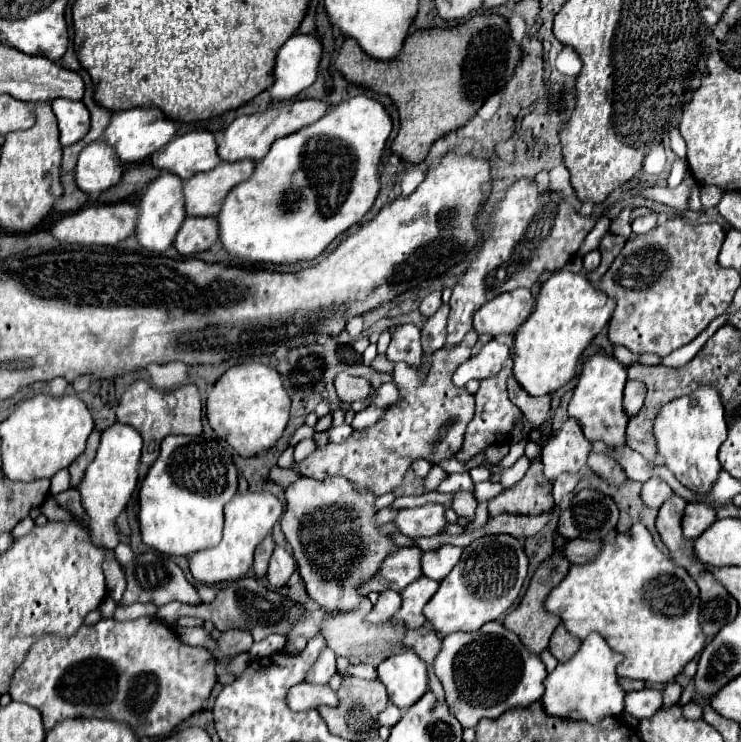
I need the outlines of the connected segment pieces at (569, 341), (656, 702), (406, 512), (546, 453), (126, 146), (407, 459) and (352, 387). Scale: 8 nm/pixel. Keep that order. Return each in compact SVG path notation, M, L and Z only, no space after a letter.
M556 271L542 283L532 315L514 333L514 377L528 395L548 395L574 377L580 353L608 325L614 299L592 287L586 275Z
M646 687L642 691L630 691L624 697L624 713L634 719L650 717L654 711L658 711L662 703L662 691L654 687Z
M424 505L416 509L400 509L396 519L392 521L400 533L418 539L418 537L432 537L444 531L446 519L444 519L444 507L442 505Z
M568 419L556 437L542 447L544 477L554 481L562 473L578 473L586 467L592 443L582 435L580 425Z
M132 107L126 111L116 111L108 129L104 131L104 141L110 143L120 157L120 161L140 161L150 157L154 151L162 149L178 131L178 123L168 119L158 107Z
M472 329L456 347L432 353L426 359L426 363L430 363L426 377L420 375L420 367L396 363L392 383L398 387L400 399L386 409L378 423L352 431L352 435L340 445L330 443L326 449L310 453L310 457L292 465L294 471L312 479L342 475L354 483L358 491L384 495L400 487L404 473L416 459L430 459L430 463L440 463L442 459L454 457L462 447L466 425L474 417L474 395L470 395L466 387L456 387L452 383L452 375L458 365L470 357L470 349L474 347L476 339L478 333Z
M338 373L336 379L334 379L334 387L336 387L336 393L338 393L342 403L352 403L352 401L368 397L370 385L368 385L366 379L352 377L348 373Z

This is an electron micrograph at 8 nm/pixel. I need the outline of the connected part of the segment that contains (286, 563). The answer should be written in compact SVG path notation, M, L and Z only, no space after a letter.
M276 547L266 571L266 581L270 583L270 587L278 589L284 587L294 571L294 557L284 549L284 547Z

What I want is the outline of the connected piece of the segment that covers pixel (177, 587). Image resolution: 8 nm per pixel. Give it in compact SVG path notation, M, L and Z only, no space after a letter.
M148 551L148 553L138 555L132 563L124 565L122 569L124 569L124 575L126 575L126 591L124 591L124 597L122 597L122 605L154 603L154 605L162 607L170 601L180 601L180 603L188 603L188 605L200 603L200 597L198 597L194 585L188 583L182 569L168 555Z

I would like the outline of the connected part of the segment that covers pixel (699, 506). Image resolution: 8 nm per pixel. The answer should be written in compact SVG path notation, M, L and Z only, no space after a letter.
M688 503L682 515L682 535L686 539L696 539L714 521L716 521L714 509L710 509L704 503Z

